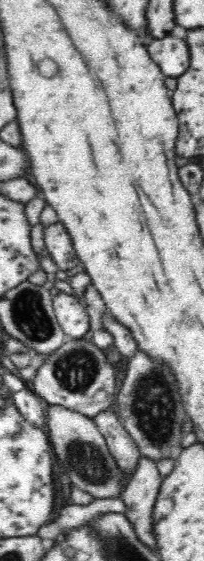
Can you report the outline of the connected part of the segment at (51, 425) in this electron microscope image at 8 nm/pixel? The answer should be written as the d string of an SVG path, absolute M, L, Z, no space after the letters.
M61 405L47 406L47 434L54 453L63 464L66 474L75 486L94 498L117 498L121 492L121 474L113 455L107 448L105 437L95 421L76 410Z

